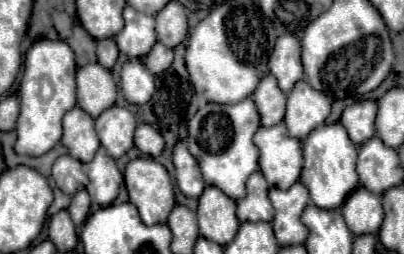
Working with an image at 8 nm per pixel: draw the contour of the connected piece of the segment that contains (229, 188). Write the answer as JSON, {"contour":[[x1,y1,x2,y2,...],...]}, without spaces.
{"contour":[[245,98,237,104,205,104,191,120,189,120,189,152,199,162,203,172,203,180,209,186,219,186,229,198,241,200,247,190,247,178,259,168,259,148,253,144,253,134,261,126,259,112,255,110,255,102]]}

